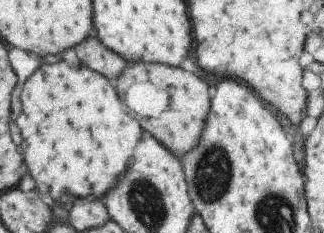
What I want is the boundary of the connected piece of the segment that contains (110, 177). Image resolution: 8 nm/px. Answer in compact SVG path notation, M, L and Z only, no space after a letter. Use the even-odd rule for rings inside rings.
M46 63L28 79L24 91L24 113L18 119L22 129L24 157L30 167L30 175L38 183L38 189L49 201L60 204L73 203L88 199L102 199L118 179L128 171L138 143L144 139L142 127L126 113L126 105L119 94L116 84L104 75L87 68L72 69L68 63Z

